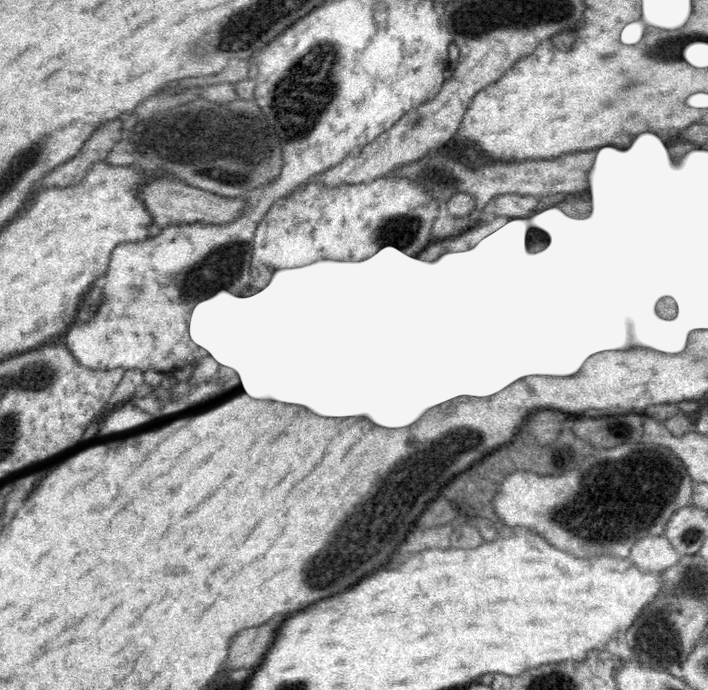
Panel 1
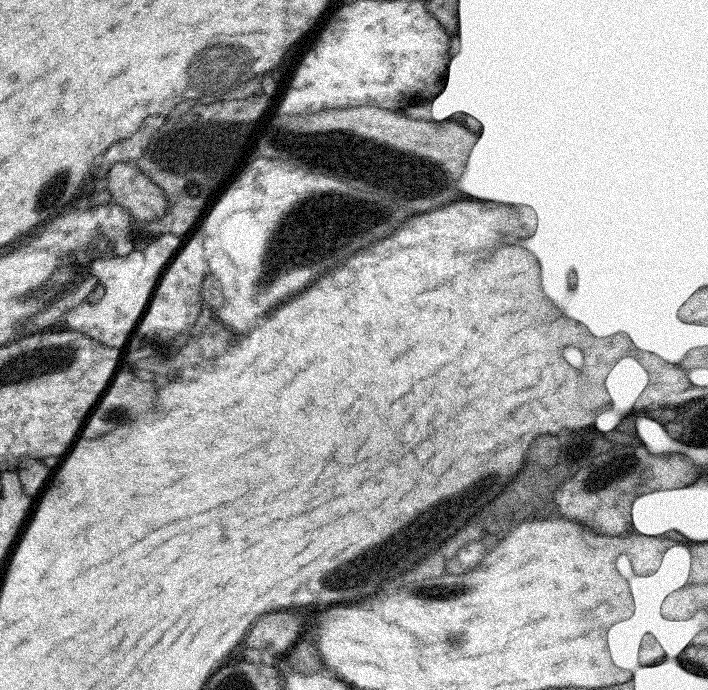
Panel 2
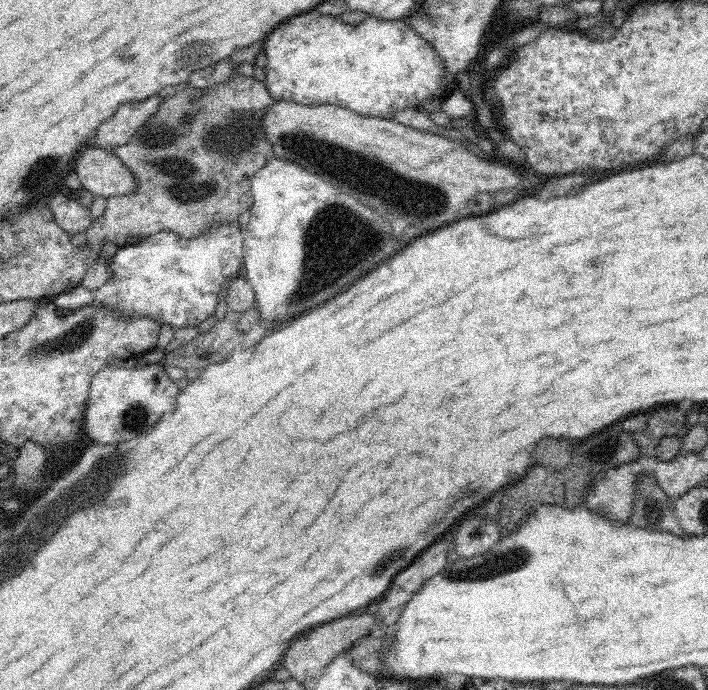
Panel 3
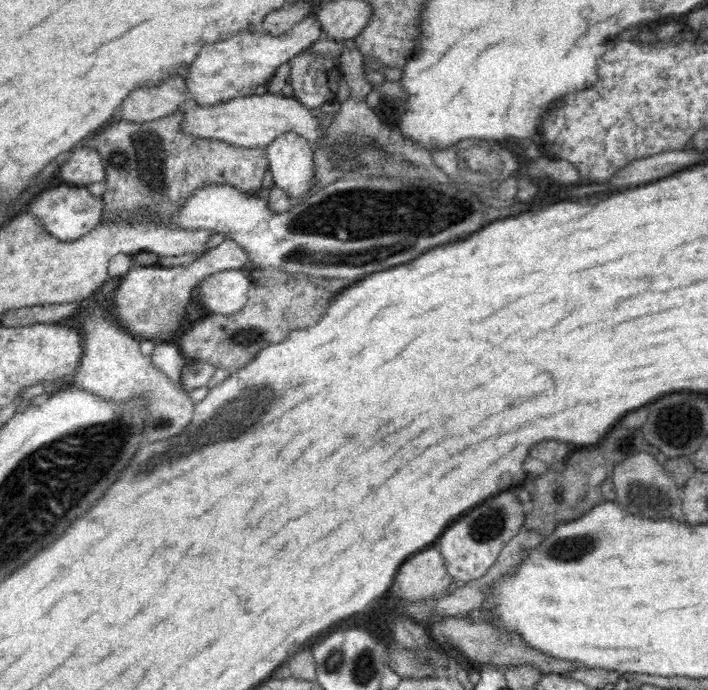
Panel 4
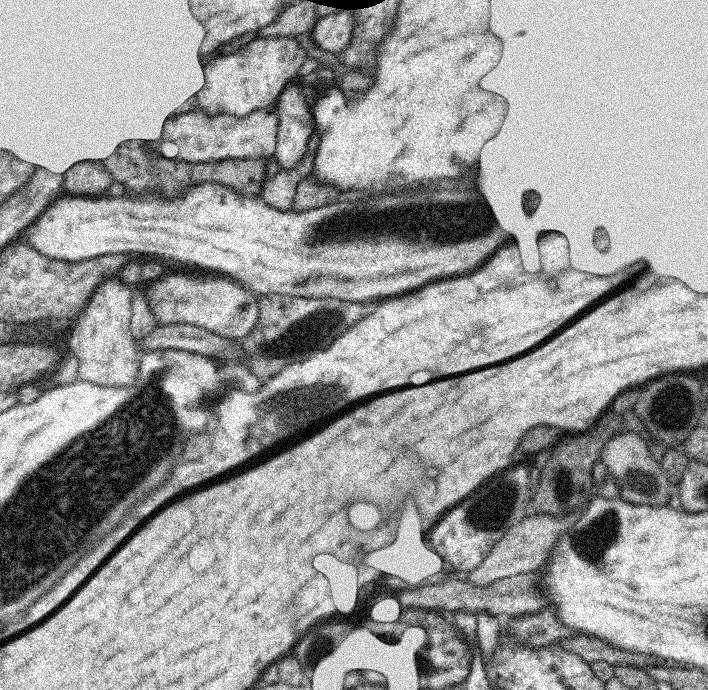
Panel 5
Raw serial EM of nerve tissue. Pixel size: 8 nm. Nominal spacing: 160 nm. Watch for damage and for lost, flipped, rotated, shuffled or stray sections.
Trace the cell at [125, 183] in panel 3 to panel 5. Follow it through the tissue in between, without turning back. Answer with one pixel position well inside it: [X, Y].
[90, 180]

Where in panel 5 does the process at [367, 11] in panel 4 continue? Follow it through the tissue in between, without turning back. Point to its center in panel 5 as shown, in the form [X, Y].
[335, 33]

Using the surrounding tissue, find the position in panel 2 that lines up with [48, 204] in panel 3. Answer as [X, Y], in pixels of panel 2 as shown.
[62, 224]

